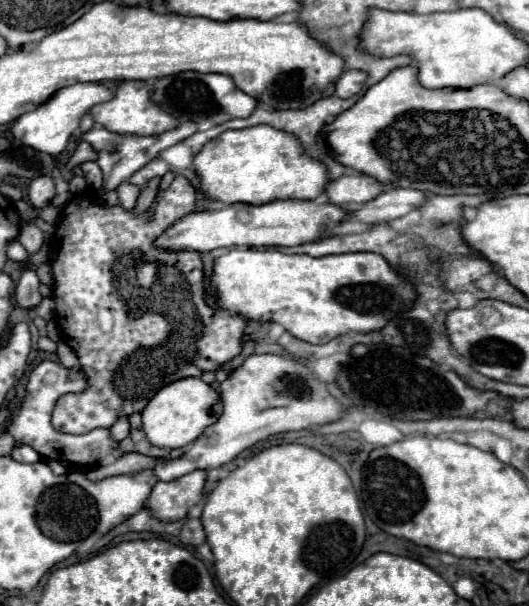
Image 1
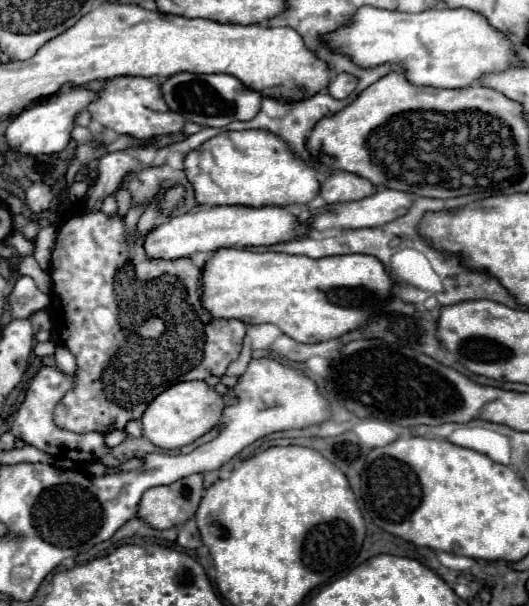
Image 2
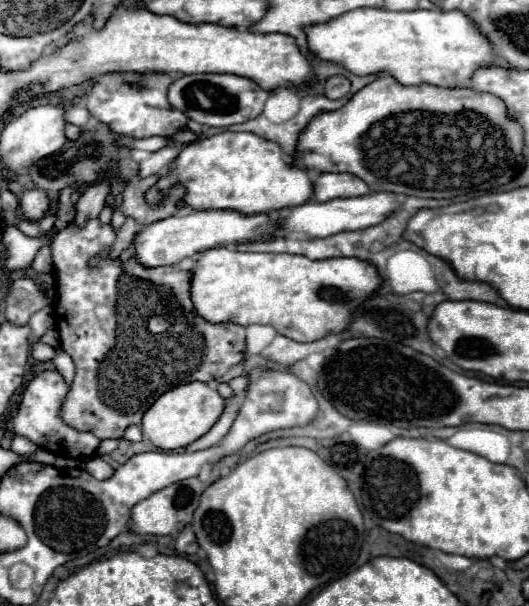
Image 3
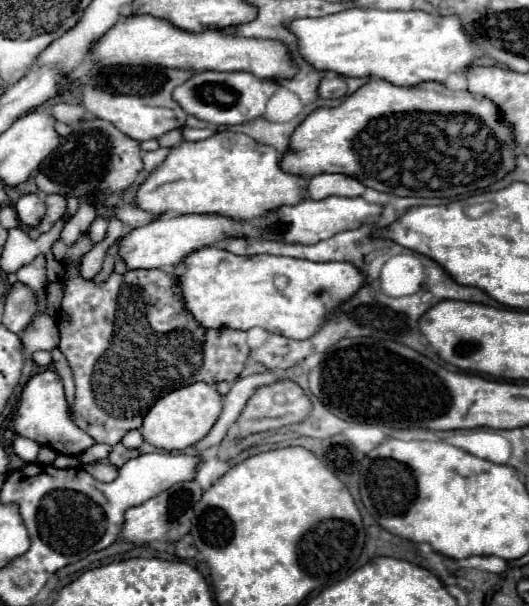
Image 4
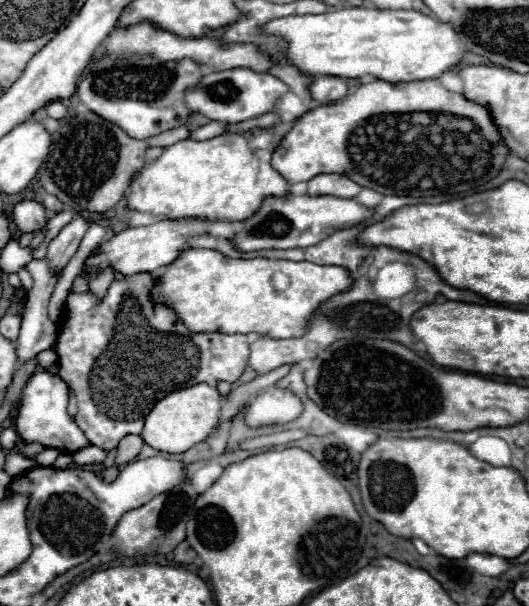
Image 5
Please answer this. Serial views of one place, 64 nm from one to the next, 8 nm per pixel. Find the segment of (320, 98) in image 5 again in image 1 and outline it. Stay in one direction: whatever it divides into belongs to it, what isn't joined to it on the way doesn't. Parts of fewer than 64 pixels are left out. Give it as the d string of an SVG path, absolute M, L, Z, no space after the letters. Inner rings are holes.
M346 70L346 72L342 72L342 76L336 80L336 90L334 90L334 94L336 94L338 98L350 98L350 96L354 96L354 94L360 92L364 80L366 80L364 72Z

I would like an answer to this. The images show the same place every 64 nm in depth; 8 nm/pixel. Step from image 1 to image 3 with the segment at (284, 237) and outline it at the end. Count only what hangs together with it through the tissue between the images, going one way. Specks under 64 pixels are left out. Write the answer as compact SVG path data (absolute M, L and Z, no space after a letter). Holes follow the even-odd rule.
M202 210L202 212L178 214L152 222L134 236L132 244L134 244L136 262L142 264L144 268L154 268L154 266L178 264L182 258L188 258L192 254L204 252L220 244L236 244L260 236L270 236L270 234L272 234L272 218L268 214L244 216L232 210Z

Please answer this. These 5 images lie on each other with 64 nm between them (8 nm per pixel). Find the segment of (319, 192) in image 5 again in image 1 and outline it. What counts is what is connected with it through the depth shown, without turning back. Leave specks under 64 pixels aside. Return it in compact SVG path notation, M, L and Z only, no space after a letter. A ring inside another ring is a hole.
M342 174L340 178L326 184L326 194L332 204L364 204L376 198L384 190L384 184L364 174Z

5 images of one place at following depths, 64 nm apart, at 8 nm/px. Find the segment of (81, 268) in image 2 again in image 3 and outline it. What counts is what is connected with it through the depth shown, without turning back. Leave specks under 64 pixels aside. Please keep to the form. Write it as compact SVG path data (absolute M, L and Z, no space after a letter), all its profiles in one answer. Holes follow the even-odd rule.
M98 218L96 220L88 220L88 224L84 228L74 228L74 226L66 226L62 232L58 232L52 240L52 258L54 258L54 274L56 274L56 292L58 298L54 302L54 322L56 328L60 332L60 348L74 360L76 364L76 376L74 376L74 384L70 386L70 392L66 396L64 408L62 408L62 418L66 424L70 424L72 428L80 430L80 432L92 432L94 436L98 436L100 440L108 440L108 438L122 438L124 430L132 424L140 424L144 412L156 402L158 396L162 396L164 392L182 386L182 384L190 384L194 380L200 382L210 382L210 380L218 380L222 378L232 366L240 364L246 356L246 328L238 326L238 324L208 324L204 318L200 318L194 312L194 306L190 302L190 272L184 270L174 270L172 266L160 266L160 268L144 268L140 264L134 262L134 258L130 258L126 264L122 264L120 260L108 260L108 252L110 246L116 238L116 232L112 230L112 226L100 226ZM94 254L102 256L100 264L96 268L90 268L86 262L88 258L92 258Z

